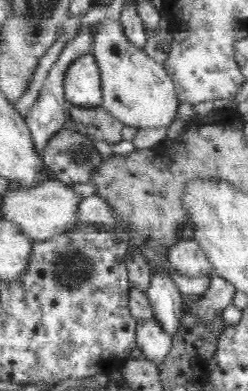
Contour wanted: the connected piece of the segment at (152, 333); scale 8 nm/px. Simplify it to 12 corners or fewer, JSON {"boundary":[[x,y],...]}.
{"boundary":[[154,315],[136,320],[137,347],[161,363],[172,345]]}

